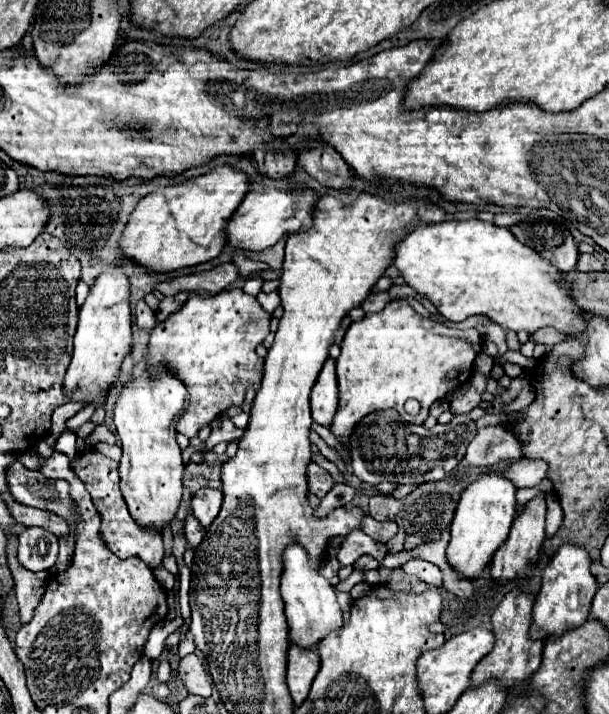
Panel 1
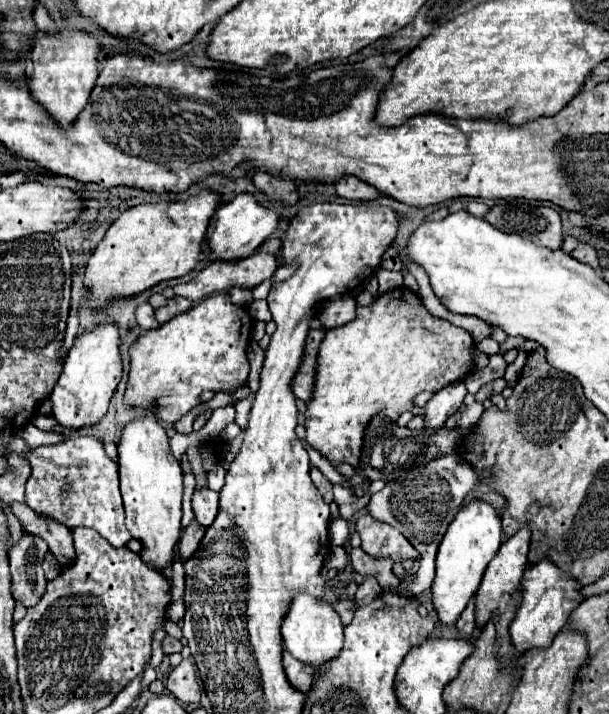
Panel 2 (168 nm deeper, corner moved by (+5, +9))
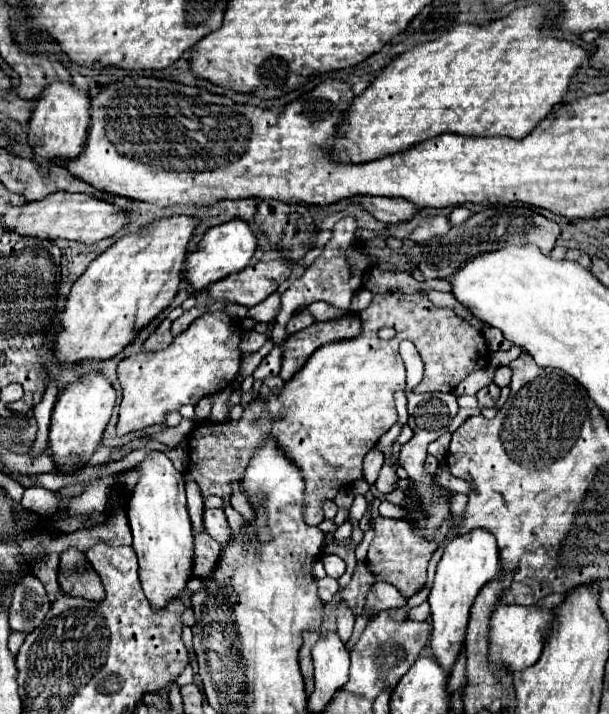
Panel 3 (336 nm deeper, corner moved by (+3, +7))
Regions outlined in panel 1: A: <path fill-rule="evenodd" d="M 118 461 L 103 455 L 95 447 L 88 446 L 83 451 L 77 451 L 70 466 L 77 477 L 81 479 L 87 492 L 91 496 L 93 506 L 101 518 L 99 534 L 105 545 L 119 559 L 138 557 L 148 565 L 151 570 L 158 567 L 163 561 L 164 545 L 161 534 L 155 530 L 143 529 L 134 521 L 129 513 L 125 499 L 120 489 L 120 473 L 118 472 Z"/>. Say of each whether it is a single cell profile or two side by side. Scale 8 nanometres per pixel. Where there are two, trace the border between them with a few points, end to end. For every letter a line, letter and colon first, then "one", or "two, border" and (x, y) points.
A: one

